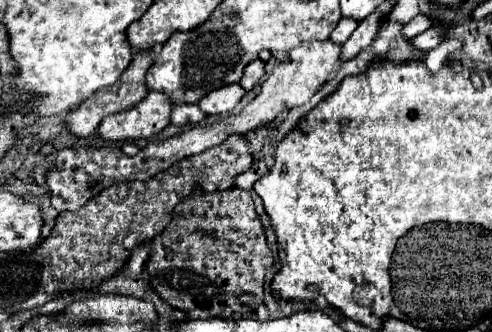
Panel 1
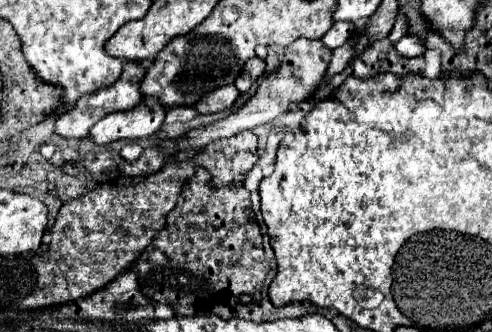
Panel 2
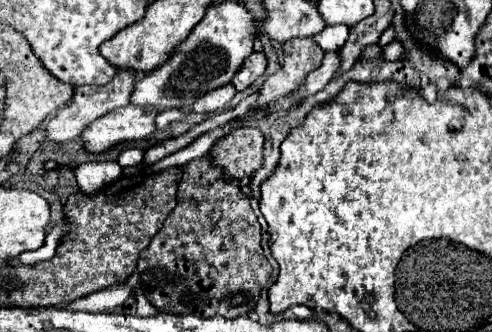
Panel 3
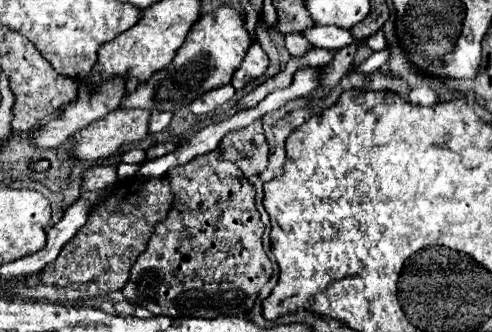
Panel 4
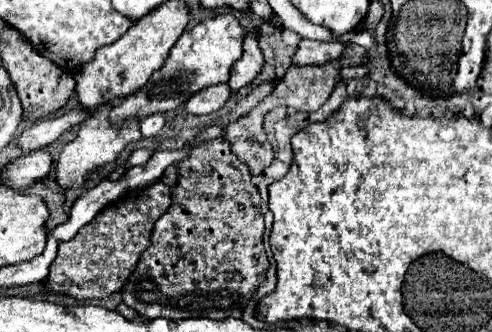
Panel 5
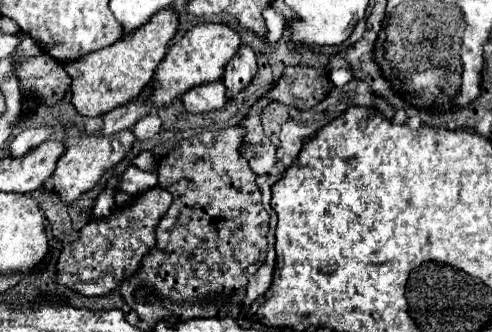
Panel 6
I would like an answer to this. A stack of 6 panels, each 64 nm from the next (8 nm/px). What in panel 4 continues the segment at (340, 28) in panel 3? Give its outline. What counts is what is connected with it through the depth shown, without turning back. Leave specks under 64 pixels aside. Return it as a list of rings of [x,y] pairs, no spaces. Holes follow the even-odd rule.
[[[312,26],[306,32],[302,32],[302,36],[312,46],[320,46],[320,48],[328,48],[328,50],[338,50],[338,48],[344,48],[346,44],[354,42],[354,36],[350,34],[350,30],[338,28],[338,26]]]

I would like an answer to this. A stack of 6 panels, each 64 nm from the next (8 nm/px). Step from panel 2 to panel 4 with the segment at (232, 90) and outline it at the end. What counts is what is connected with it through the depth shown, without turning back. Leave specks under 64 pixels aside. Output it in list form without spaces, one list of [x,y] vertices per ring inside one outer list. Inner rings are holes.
[[[224,84],[222,88],[208,90],[202,96],[198,96],[196,100],[192,100],[190,110],[192,110],[192,114],[208,114],[208,112],[220,108],[222,104],[226,104],[232,96],[234,96],[232,84]]]

